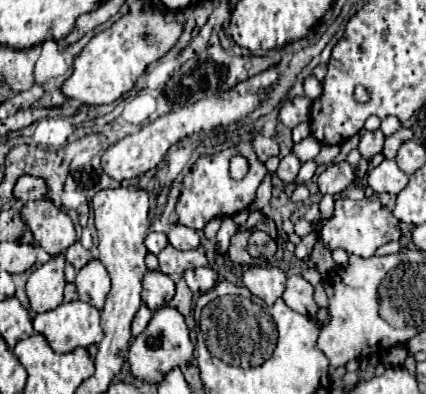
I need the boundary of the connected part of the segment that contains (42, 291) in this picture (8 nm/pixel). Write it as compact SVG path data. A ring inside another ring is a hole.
M64 254L52 256L46 264L34 268L28 278L26 292L30 298L32 312L48 312L62 304L62 290L64 290Z

